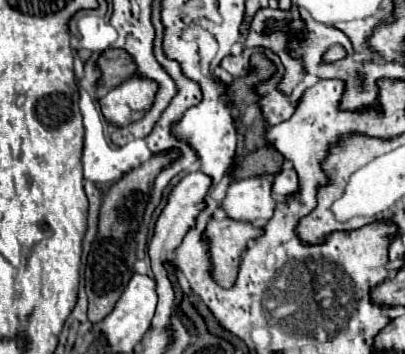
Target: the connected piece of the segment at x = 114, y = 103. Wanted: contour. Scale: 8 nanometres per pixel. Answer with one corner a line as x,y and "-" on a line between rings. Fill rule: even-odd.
132,76
114,90
110,90
104,98
100,98
100,108
104,118
110,124
128,126
146,114
154,104
154,94
158,92
158,82
152,78

